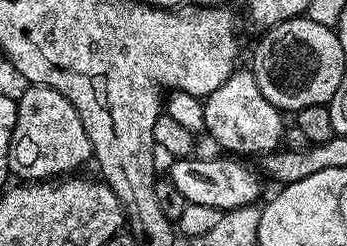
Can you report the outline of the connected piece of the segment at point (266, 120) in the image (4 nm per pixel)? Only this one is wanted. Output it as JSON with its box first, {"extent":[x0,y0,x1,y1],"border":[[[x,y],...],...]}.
{"extent":[204,70,283,158],"border":[[[235,70],[222,86],[216,86],[216,90],[212,90],[212,94],[204,100],[205,131],[210,132],[211,138],[226,154],[258,158],[275,151],[283,143],[282,120],[283,113],[272,106],[264,94],[260,94],[260,86],[256,86],[256,78],[249,70]]]}

